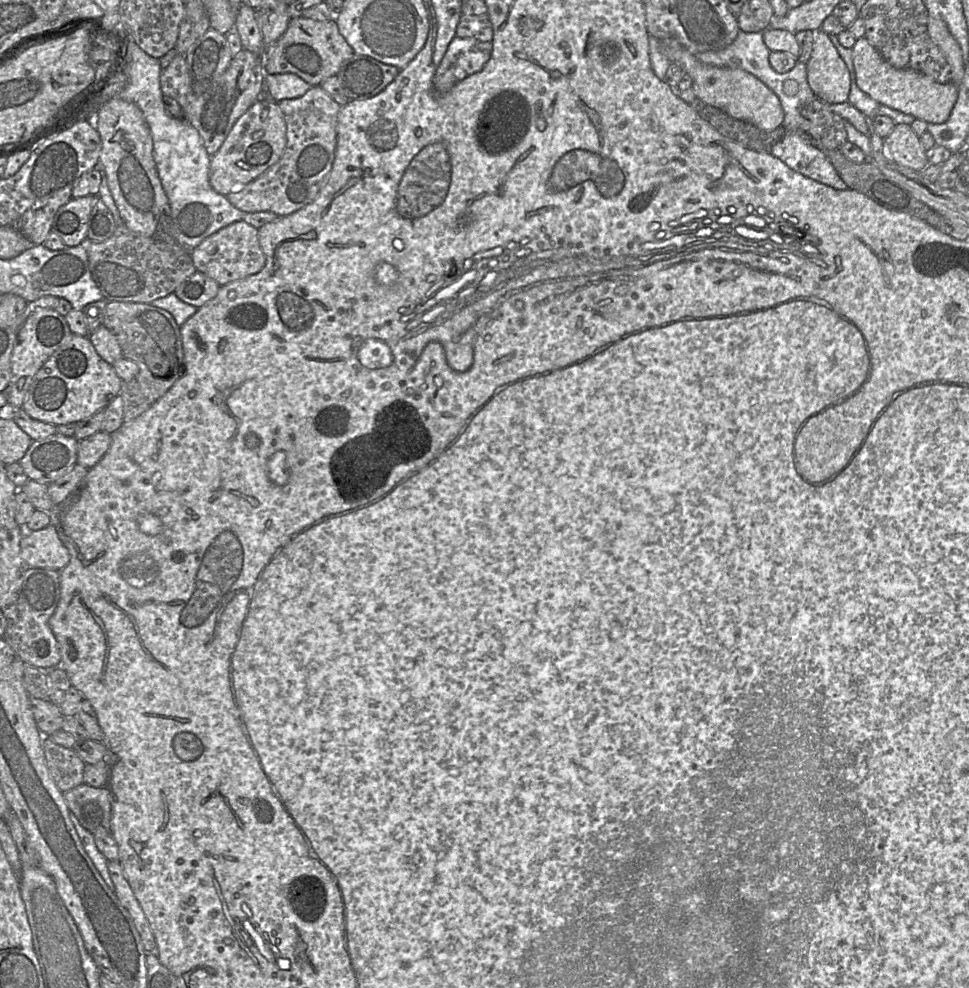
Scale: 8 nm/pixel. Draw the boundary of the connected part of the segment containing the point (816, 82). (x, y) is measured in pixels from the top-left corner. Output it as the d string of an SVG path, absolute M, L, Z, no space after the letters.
M819 29L815 32L813 49L807 65L807 80L818 99L825 103L843 103L848 100L851 80L849 69L830 40L829 34Z

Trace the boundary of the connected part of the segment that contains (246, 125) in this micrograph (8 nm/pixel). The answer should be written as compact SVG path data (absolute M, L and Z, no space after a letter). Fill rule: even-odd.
M260 98L235 122L218 152L211 157L209 180L221 195L242 189L277 163L287 145L286 123L278 102Z

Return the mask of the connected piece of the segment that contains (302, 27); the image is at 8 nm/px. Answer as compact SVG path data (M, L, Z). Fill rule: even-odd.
M304 16L291 18L284 34L274 43L265 47L262 65L267 74L293 73L311 86L319 86L325 79L337 75L342 64L354 54L354 50L340 34L335 20L316 21Z

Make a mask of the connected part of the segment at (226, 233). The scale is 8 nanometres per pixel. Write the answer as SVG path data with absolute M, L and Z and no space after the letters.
M241 220L232 223L204 239L191 251L197 271L214 279L220 286L258 273L266 263L260 247L258 229Z

